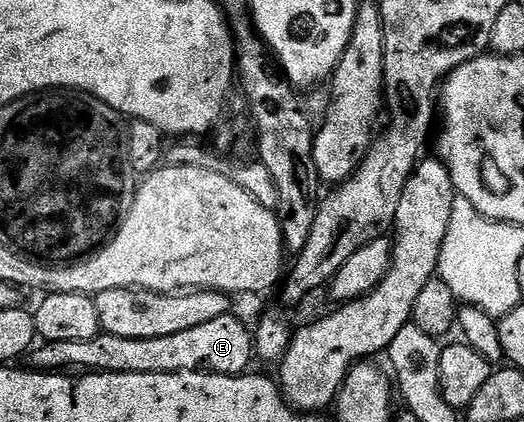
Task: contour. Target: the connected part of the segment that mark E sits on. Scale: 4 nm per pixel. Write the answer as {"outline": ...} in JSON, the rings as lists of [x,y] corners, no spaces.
{"outline":[[[236,314],[220,316],[214,318],[212,322],[203,322],[203,326],[194,326],[191,330],[182,330],[180,334],[167,334],[163,338],[119,338],[110,332],[101,332],[95,338],[91,338],[87,342],[41,342],[32,349],[31,357],[33,356],[32,367],[34,369],[56,373],[58,370],[88,370],[90,373],[98,372],[114,372],[115,374],[171,374],[172,372],[214,372],[215,374],[223,374],[224,376],[243,376],[250,371],[249,363],[255,360],[255,349],[253,347],[254,333],[240,320]]]}

